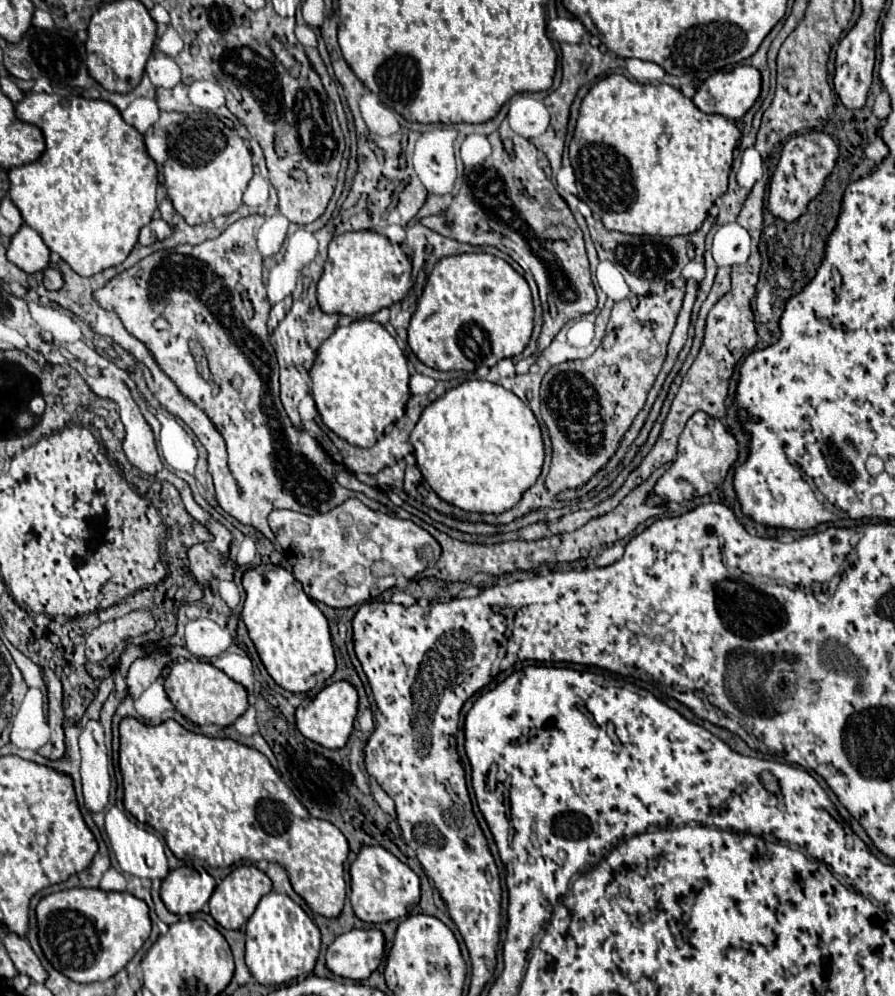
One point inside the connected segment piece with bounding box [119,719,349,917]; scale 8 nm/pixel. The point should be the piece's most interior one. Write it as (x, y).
(215, 801)

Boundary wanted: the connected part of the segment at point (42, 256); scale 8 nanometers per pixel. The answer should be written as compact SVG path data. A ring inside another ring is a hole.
M25 223L11 237L11 243L7 247L7 259L29 275L39 273L49 265L49 253L51 251L43 243L41 235Z

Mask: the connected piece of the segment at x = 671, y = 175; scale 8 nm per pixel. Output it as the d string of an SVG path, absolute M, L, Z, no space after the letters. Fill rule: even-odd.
M625 75L603 77L583 97L575 133L569 143L569 159L571 159L571 167L575 169L575 179L577 179L577 189L579 189L577 197L589 205L593 215L599 217L609 231L621 231L621 233L631 233L631 235L661 235L661 237L695 233L703 225L715 199L727 191L727 177L729 177L729 171L733 165L733 149L737 147L739 137L741 137L741 131L735 127L735 123L731 119L727 119L723 115L707 115L707 113L699 111L691 99L687 99L679 89L675 89L667 83L643 85L643 83L629 81Z

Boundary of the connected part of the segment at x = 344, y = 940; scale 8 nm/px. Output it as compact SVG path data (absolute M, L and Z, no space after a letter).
M351 929L327 949L327 967L345 979L367 979L383 959L385 937L379 929Z

